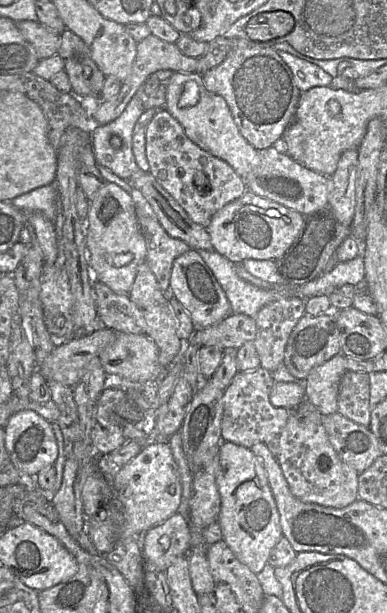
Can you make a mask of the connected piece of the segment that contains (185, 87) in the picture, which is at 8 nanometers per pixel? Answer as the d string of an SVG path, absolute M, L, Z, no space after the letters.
M174 72L167 82L161 83L167 85L165 108L180 122L186 135L203 150L227 162L242 179L247 178L258 165L259 150L242 136L225 99L207 89L201 73Z

